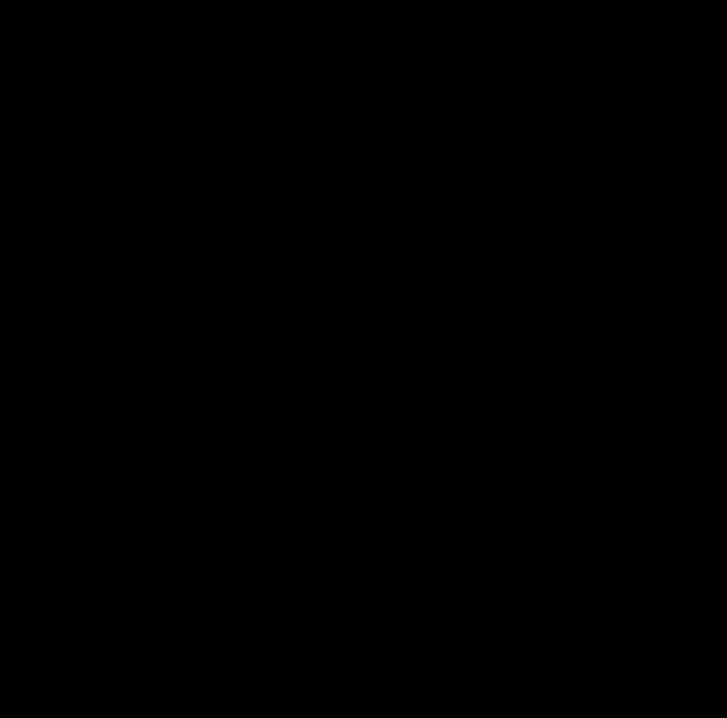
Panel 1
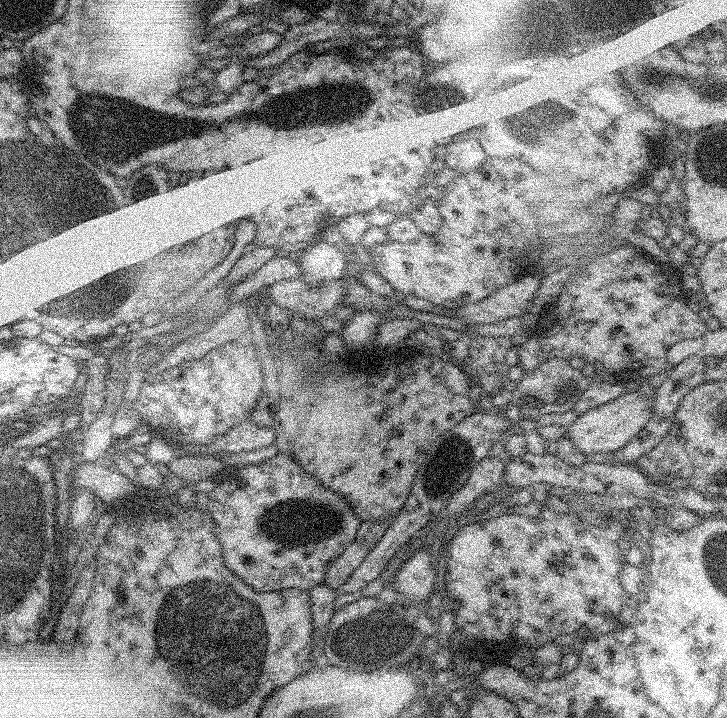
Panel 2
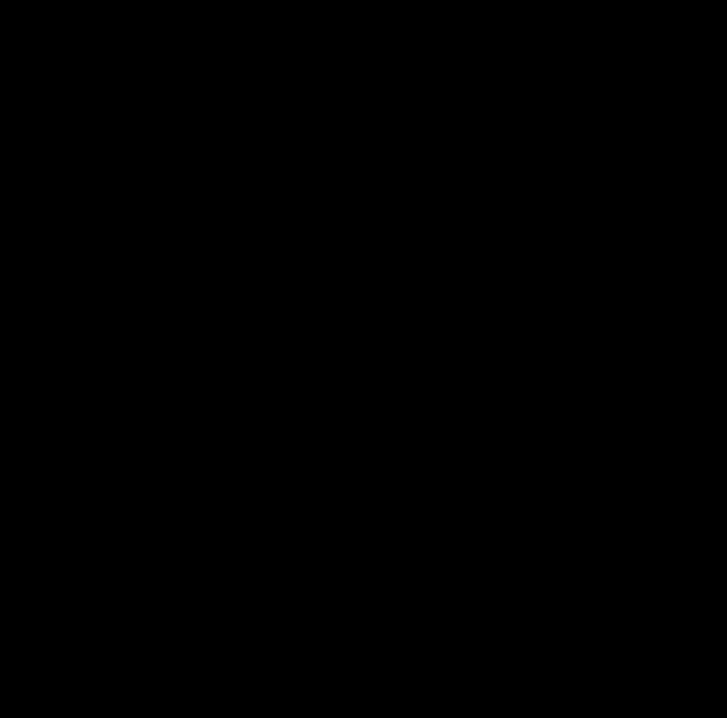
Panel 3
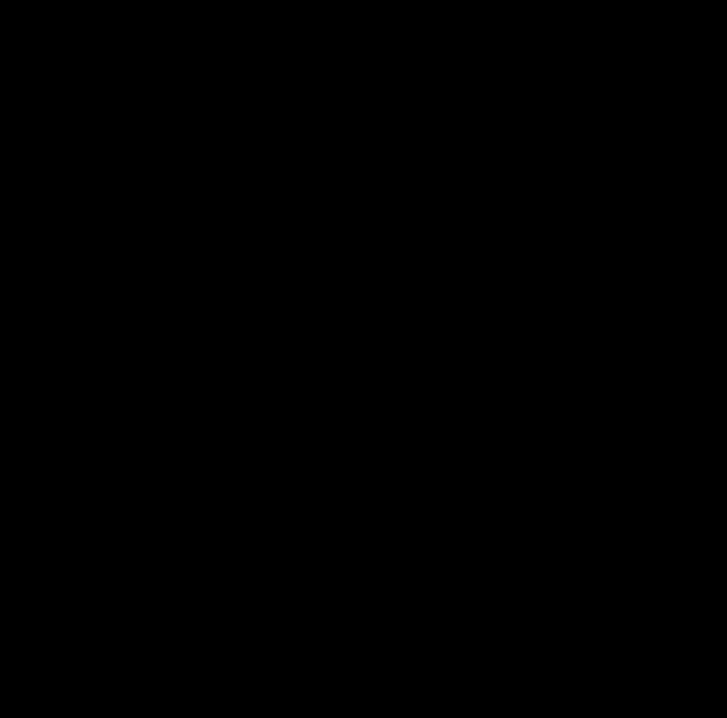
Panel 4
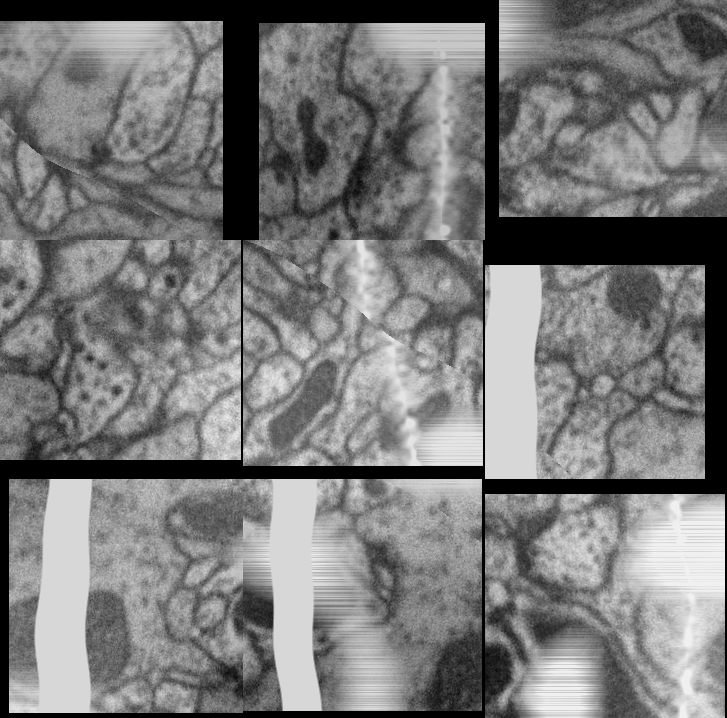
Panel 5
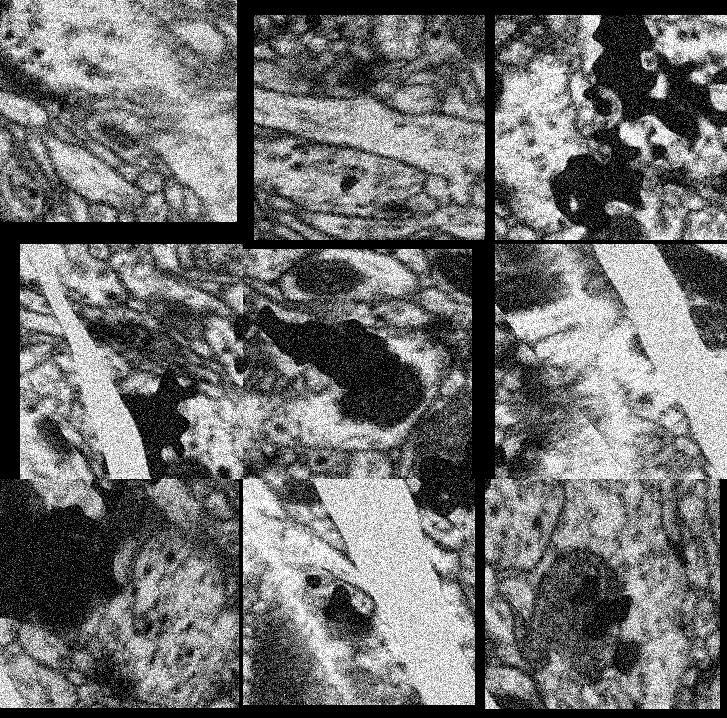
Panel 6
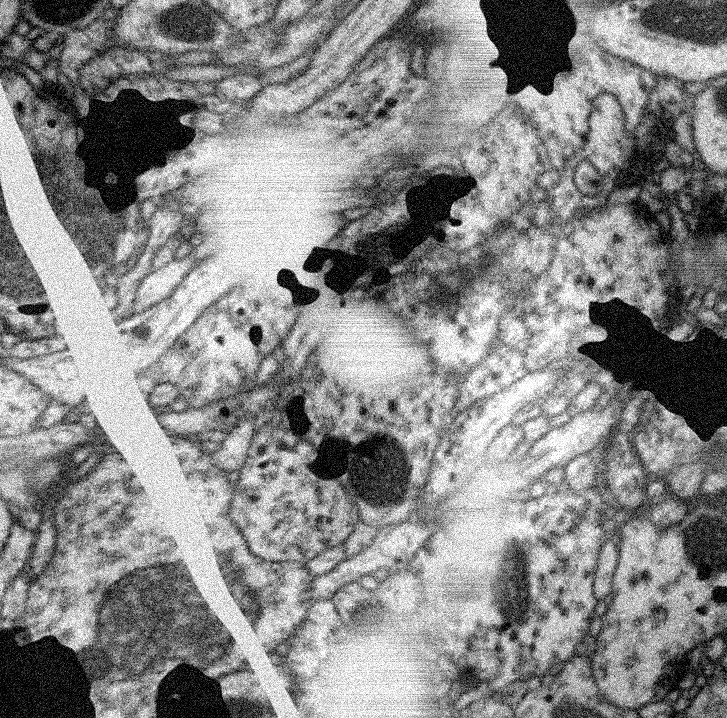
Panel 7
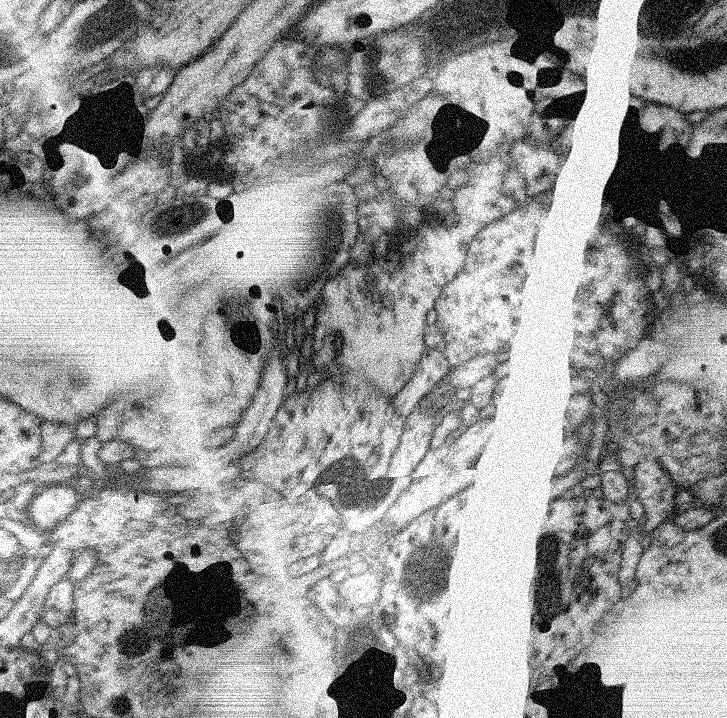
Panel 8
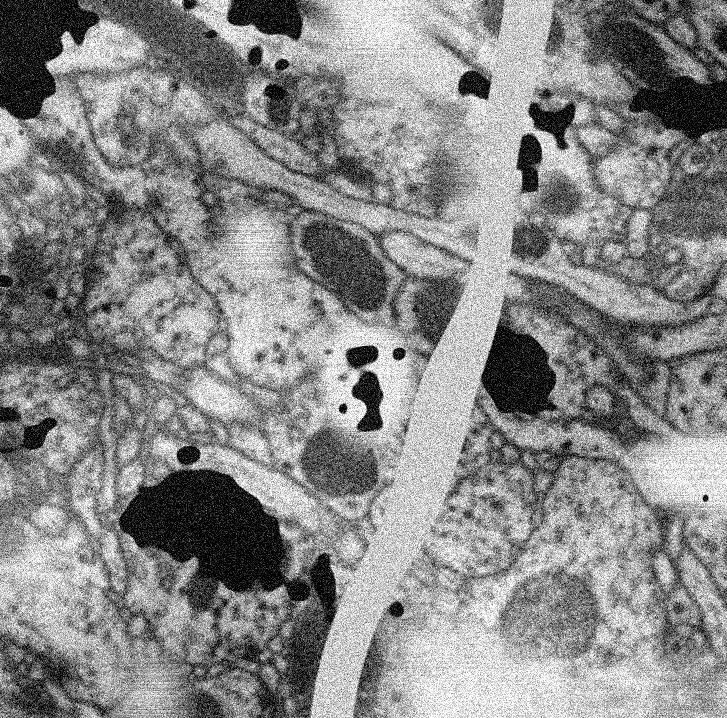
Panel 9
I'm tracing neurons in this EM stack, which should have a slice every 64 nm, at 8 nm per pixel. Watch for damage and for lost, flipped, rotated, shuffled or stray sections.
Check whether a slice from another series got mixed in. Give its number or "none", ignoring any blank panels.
5

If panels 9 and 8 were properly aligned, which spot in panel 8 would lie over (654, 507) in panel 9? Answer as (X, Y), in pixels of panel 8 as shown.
(52, 532)

